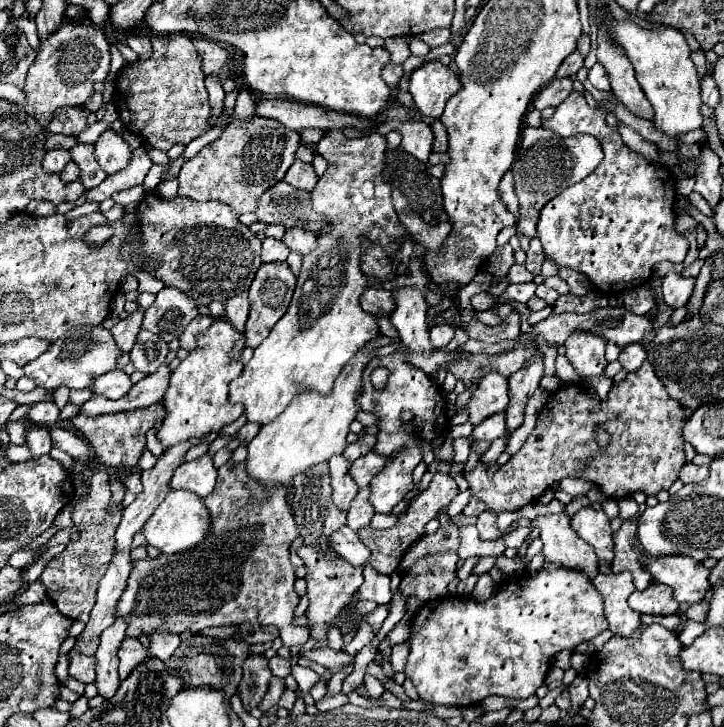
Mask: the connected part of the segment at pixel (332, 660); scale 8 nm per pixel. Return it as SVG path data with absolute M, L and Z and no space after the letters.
M322 647L322 649L310 649L310 651L304 651L304 657L310 659L310 661L316 661L320 665L324 665L326 669L330 669L332 673L340 673L344 671L346 665L354 663L352 655L344 653L344 651L334 651L330 647Z

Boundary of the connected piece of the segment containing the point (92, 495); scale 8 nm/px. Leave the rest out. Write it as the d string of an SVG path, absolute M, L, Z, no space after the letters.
M98 471L92 475L88 493L84 499L74 507L72 519L80 531L78 539L72 539L66 549L54 557L46 569L40 575L40 581L44 583L48 597L56 603L58 611L74 621L88 621L88 615L96 603L96 589L98 581L104 577L108 563L112 555L116 553L116 543L114 543L114 533L116 527L122 519L122 503L112 501L110 485L108 485L108 473Z

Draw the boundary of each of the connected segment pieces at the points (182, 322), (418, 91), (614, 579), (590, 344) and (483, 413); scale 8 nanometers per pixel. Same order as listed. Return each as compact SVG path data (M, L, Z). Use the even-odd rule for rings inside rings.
M164 287L150 309L144 313L144 323L148 331L160 335L166 343L176 339L184 327L198 317L198 305L184 295L184 291L178 291L176 287Z
M428 61L410 75L410 95L414 97L416 107L424 115L438 119L444 111L448 97L458 93L462 87L456 73L440 61Z
M628 571L620 575L598 573L592 583L604 599L604 611L610 623L610 631L620 637L632 635L642 625L640 613L628 607L628 595L634 591L632 575Z
M578 333L570 335L568 341L564 343L566 349L564 355L570 361L570 365L576 369L576 373L582 379L588 379L588 377L598 377L608 365L604 357L604 347L606 347L604 339L598 339L592 333Z
M488 373L480 379L478 387L472 391L472 397L466 405L470 413L470 423L482 423L488 415L506 411L508 407L508 379L498 373Z

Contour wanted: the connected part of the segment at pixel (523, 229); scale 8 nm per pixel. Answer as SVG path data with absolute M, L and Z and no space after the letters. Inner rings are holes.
M524 127L522 145L512 165L516 195L520 199L520 217L516 223L516 235L536 239L538 237L536 223L540 219L542 207L566 187L588 177L600 165L602 159L604 159L604 153L602 153L600 141L596 141L592 135L578 135L572 139L562 139L560 135L544 127L538 127L538 129Z

